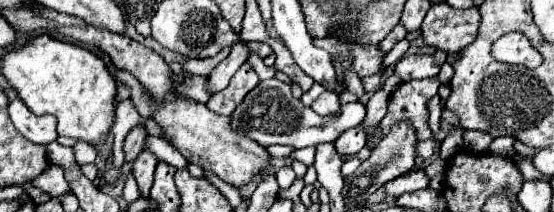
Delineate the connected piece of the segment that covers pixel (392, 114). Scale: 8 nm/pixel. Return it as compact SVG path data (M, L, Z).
M436 77L430 79L416 79L402 83L388 99L388 113L380 121L378 129L382 137L386 137L392 127L400 121L408 121L418 139L430 139L432 131L428 127L428 101L438 93L440 81Z

